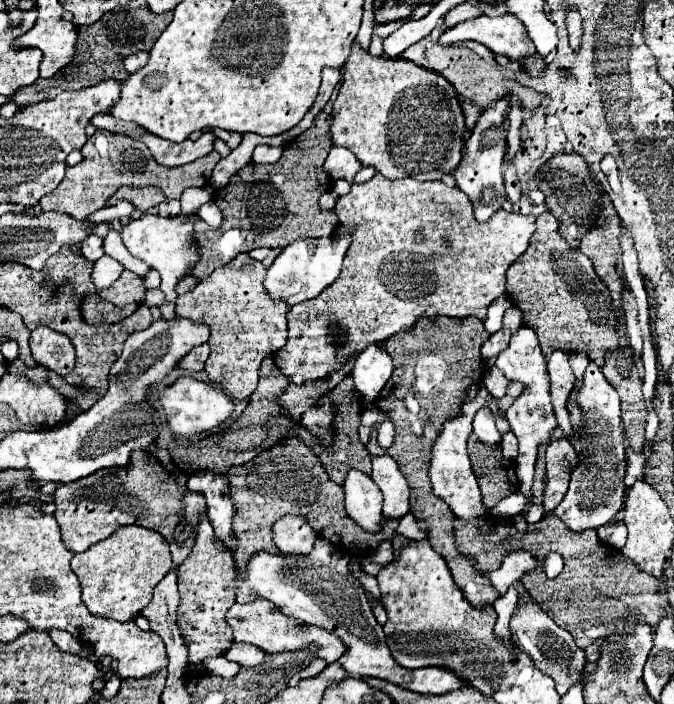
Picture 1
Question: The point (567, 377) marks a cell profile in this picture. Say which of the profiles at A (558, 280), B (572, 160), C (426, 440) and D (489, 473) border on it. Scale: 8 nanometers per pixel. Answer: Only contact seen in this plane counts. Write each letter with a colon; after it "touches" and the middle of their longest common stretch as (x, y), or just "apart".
A: touches (556, 351)
B: apart
C: apart
D: apart

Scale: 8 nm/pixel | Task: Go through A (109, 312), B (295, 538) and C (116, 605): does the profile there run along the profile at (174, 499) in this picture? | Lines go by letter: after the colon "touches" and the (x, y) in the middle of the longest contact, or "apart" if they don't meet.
A: apart
B: apart
C: touches (122, 527)

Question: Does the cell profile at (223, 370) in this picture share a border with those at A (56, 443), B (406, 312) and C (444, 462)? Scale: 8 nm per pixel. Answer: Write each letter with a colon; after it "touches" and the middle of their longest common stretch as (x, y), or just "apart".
A: touches (197, 321)
B: touches (288, 333)
C: apart

